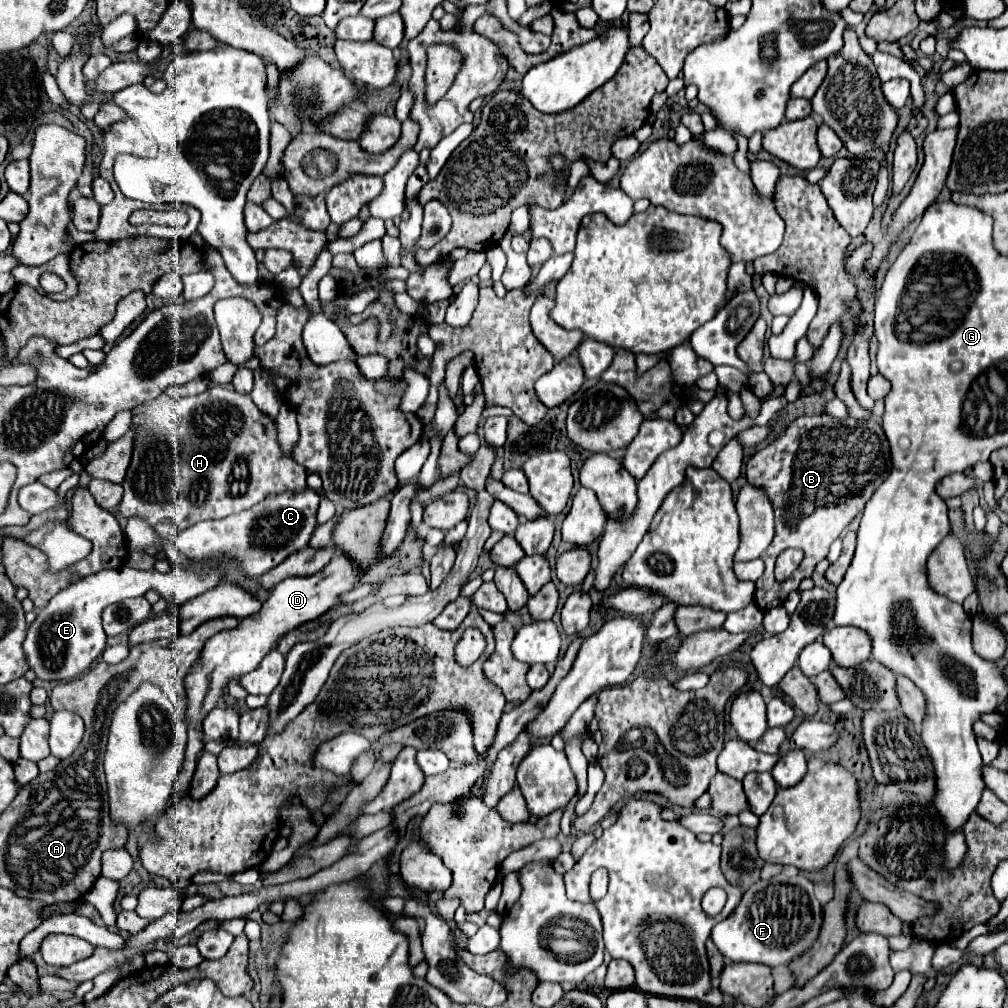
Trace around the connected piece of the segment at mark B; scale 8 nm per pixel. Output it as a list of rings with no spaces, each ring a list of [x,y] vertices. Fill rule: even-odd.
[[[828,414],[816,416],[816,426],[808,426],[806,416],[792,420],[776,442],[748,460],[748,482],[764,486],[776,516],[776,536],[760,556],[766,564],[764,574],[756,580],[756,604],[760,608],[782,604],[782,596],[796,590],[802,578],[812,576],[816,564],[828,556],[830,544],[864,510],[888,474],[890,450],[882,426],[876,420],[836,420]],[[788,548],[800,548],[804,560],[786,582],[778,584],[774,580],[776,556]]]

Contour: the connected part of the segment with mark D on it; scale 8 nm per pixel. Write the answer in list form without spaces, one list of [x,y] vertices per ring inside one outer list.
[[[336,554],[330,564],[320,570],[314,576],[308,578],[286,578],[282,580],[274,592],[270,594],[270,598],[262,604],[260,612],[240,620],[240,624],[228,632],[218,632],[216,636],[212,636],[202,650],[202,658],[198,662],[198,666],[188,674],[186,678],[186,690],[188,690],[188,748],[186,748],[186,762],[184,762],[184,770],[180,772],[176,784],[174,784],[174,798],[182,798],[182,794],[188,788],[188,782],[194,774],[194,766],[196,766],[196,754],[202,750],[204,746],[204,734],[202,734],[202,720],[204,716],[216,706],[216,702],[222,696],[222,688],[228,684],[228,680],[232,676],[242,676],[250,670],[254,670],[260,660],[274,650],[276,640],[280,640],[280,636],[286,636],[288,632],[296,630],[300,624],[306,624],[308,620],[320,618],[324,612],[328,612],[336,602],[338,596],[350,588],[354,588],[358,582],[358,568],[344,556],[344,554]]]

